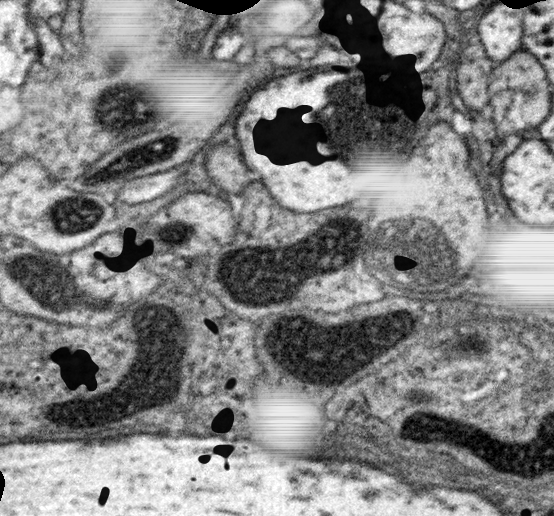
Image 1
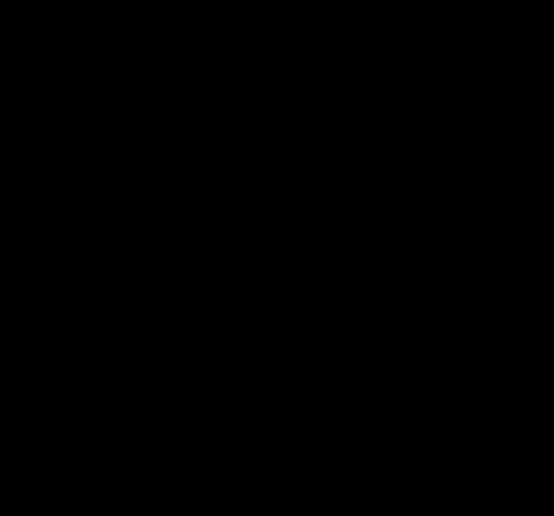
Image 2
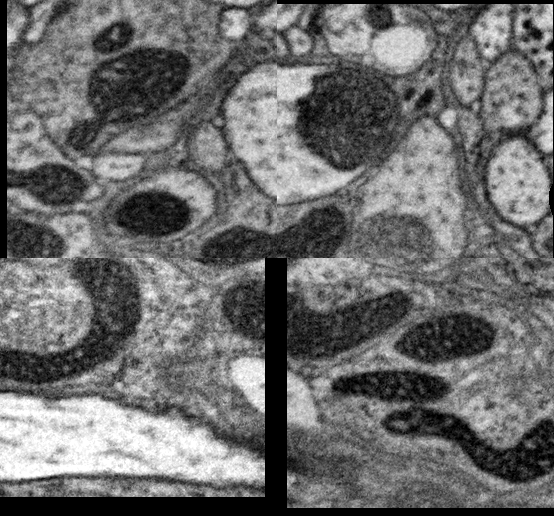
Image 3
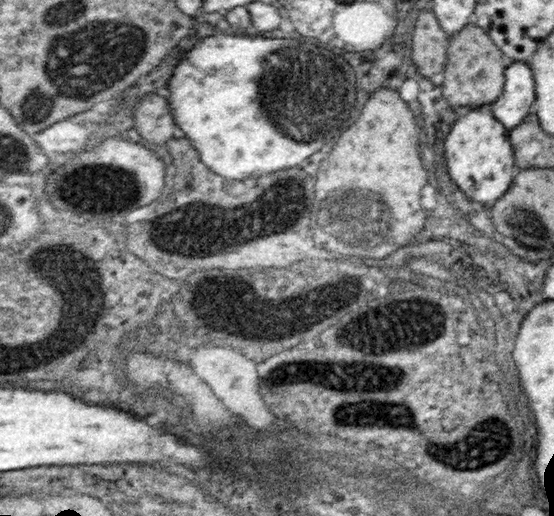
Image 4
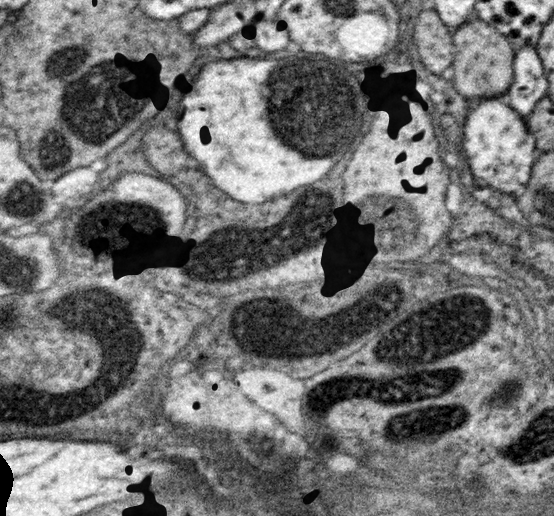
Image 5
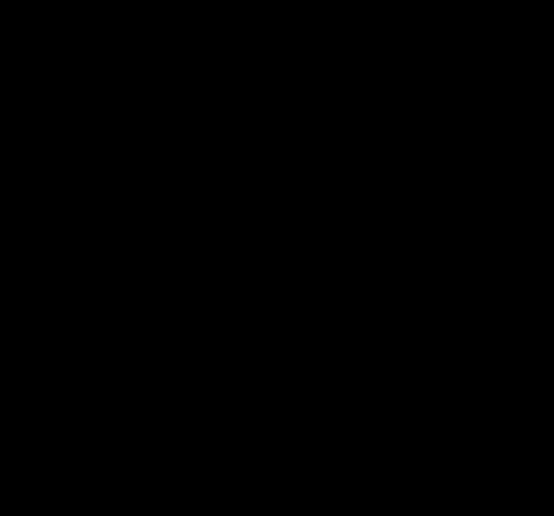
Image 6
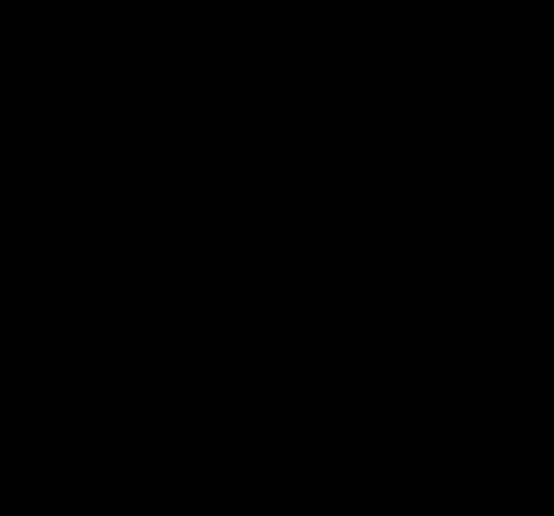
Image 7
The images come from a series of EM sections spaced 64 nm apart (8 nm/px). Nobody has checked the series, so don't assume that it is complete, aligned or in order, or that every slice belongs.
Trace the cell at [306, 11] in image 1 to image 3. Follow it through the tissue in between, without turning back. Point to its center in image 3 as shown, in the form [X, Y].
[284, 12]

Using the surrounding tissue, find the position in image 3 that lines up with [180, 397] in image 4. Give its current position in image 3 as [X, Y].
[211, 401]

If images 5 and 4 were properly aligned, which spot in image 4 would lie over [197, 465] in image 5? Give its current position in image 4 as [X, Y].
[138, 432]

